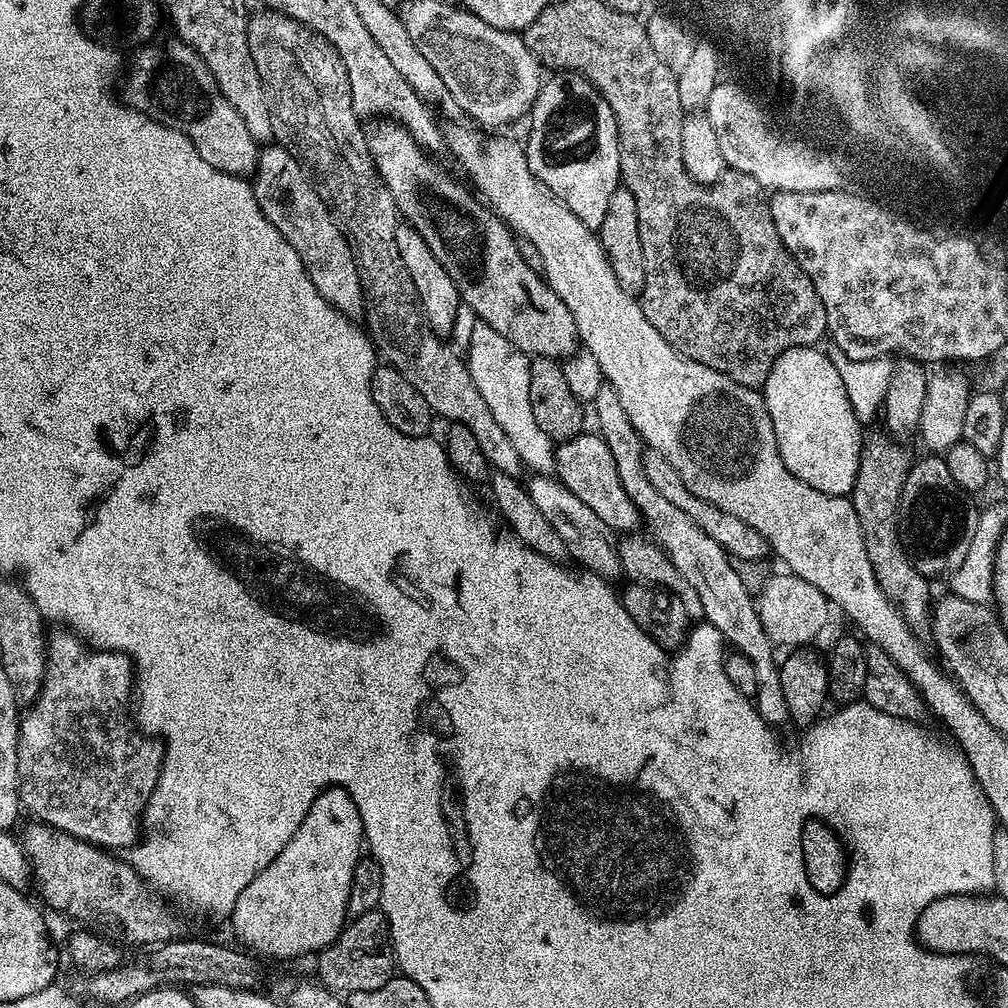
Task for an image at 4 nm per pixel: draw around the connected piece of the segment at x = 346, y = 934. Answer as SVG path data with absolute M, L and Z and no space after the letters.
M377 910L367 912L361 916L349 919L345 923L344 929L315 957L316 972L319 983L331 992L337 994L347 994L354 990L378 990L378 986L386 986L390 978L397 971L396 957L392 955L392 941L388 939L388 920L383 912Z

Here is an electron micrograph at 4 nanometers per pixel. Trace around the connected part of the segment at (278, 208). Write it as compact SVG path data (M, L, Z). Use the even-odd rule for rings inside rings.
M264 146L250 183L262 214L266 214L274 230L294 246L294 254L302 258L302 266L306 266L306 274L310 282L314 282L314 290L318 290L330 306L340 311L340 315L363 317L366 297L352 245L341 232L332 212L324 205L324 199L316 193L315 183L304 167L285 148Z

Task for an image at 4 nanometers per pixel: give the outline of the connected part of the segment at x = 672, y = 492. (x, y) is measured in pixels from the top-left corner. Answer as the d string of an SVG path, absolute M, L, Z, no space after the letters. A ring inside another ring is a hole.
M648 448L645 451L644 469L654 490L658 490L658 494L662 494L662 498L668 499L672 505L678 506L678 510L683 510L692 519L694 526L706 530L706 534L710 534L710 538L714 538L714 542L718 542L718 546L722 546L722 550L729 556L737 560L762 560L769 555L768 543L764 541L762 534L758 534L758 530L746 526L742 518L734 518L734 514L726 514L718 510L718 506L690 494L690 490L686 490L686 482L682 482L682 478L678 476L678 470L674 470L674 466L670 466L670 462L666 462L666 458L658 454L658 450Z

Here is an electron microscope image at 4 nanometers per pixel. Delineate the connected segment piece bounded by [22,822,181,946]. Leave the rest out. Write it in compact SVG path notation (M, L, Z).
M32 822L32 825L25 830L24 836L22 835L22 843L24 846L24 853L28 856L28 867L30 869L31 879L34 881L34 888L40 891L40 896L53 908L56 912L65 912L68 916L73 916L76 920L105 920L108 924L117 924L120 927L120 932L129 940L132 944L148 944L144 946L155 946L157 944L166 944L169 940L179 937L180 924L176 921L176 916L174 913L168 909L169 901L167 899L161 898L153 889L149 888L147 884L144 883L144 879L136 873L136 871L128 865L125 859L118 857L119 855L113 854L111 851L105 850L97 845L89 844L87 840L80 840L77 836L71 836L66 834L62 830L57 828L52 828L49 824L43 822Z

